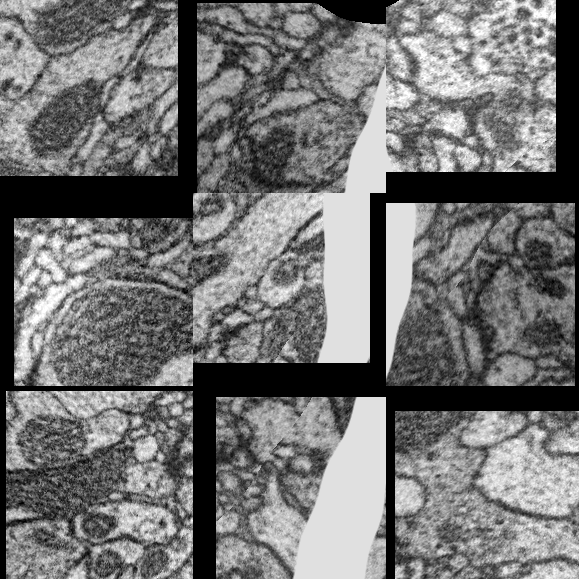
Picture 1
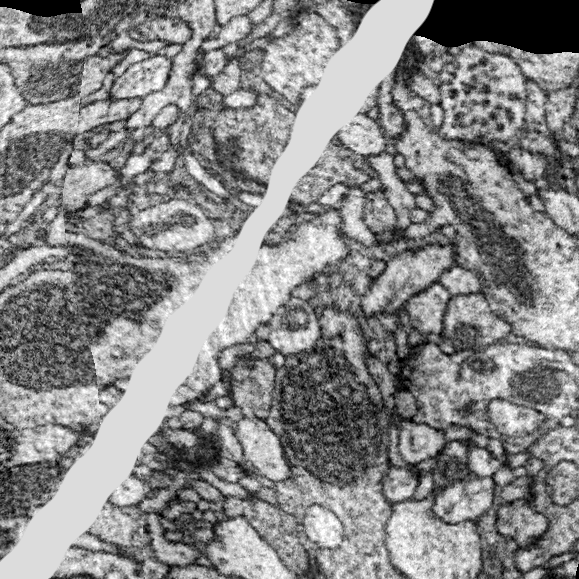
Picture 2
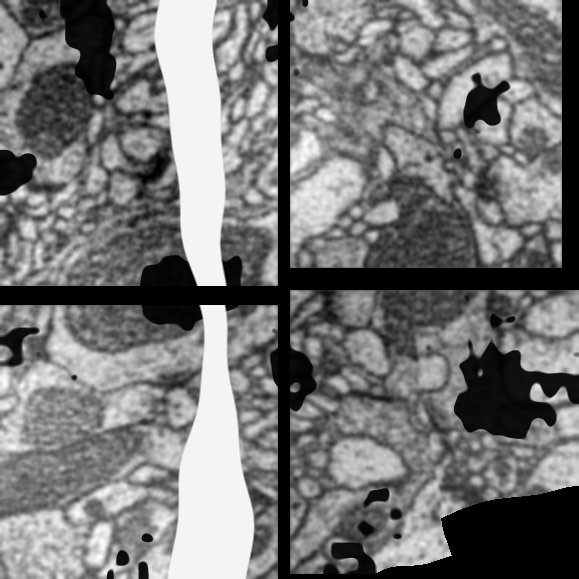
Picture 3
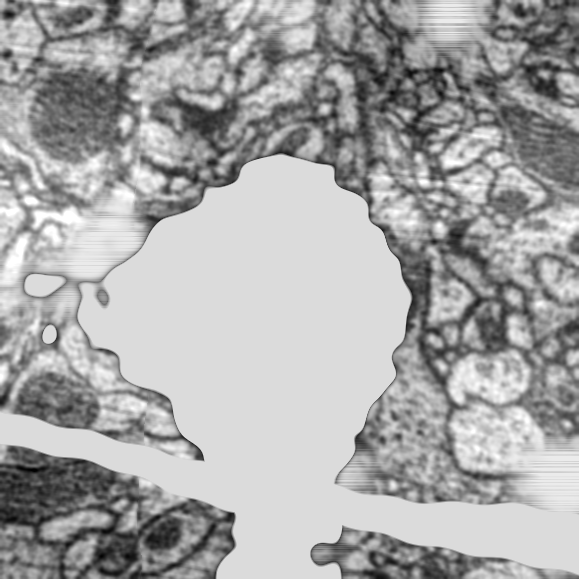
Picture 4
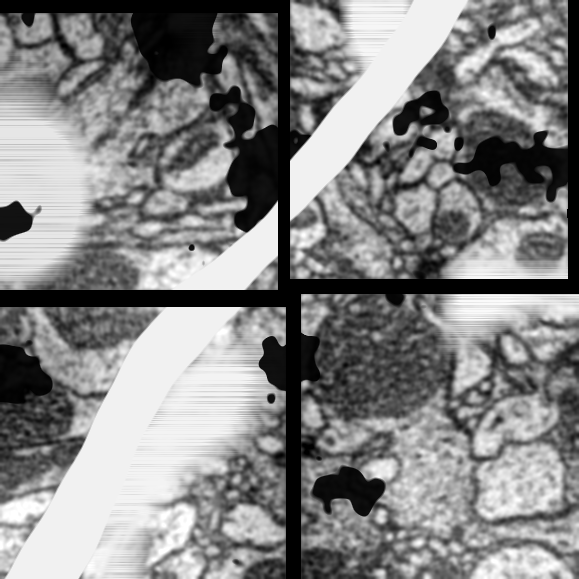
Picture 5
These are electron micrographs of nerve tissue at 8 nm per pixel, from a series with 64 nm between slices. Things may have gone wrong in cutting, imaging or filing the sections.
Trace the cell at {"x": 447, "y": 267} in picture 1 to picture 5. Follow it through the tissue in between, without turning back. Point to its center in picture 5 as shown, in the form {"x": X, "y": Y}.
{"x": 442, "y": 143}

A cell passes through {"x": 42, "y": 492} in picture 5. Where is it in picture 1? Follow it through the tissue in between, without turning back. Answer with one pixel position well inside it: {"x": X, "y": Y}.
{"x": 149, "y": 524}

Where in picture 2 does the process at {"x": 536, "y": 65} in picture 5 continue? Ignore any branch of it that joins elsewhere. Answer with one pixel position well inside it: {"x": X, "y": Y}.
{"x": 562, "y": 208}

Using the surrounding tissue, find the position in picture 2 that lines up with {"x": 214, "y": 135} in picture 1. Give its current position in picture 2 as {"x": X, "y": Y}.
{"x": 162, "y": 135}

